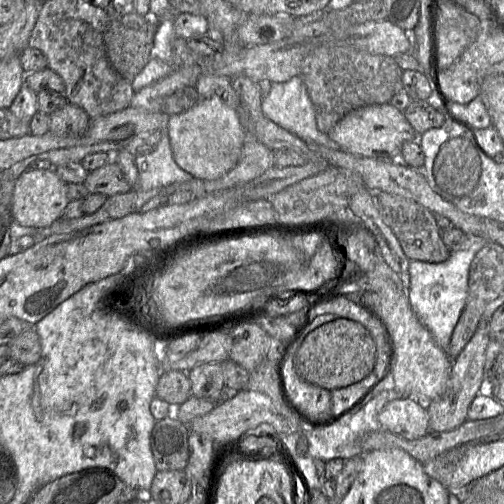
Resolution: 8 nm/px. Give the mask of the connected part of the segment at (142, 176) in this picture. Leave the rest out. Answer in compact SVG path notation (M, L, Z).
M163 130L162 137L151 153L136 156L138 183L132 189L150 190L173 183L189 181L194 177L175 162L168 133Z

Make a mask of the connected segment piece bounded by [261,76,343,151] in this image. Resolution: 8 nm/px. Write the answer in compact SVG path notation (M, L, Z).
M299 76L293 77L284 83L270 84L268 88L265 89L261 108L266 119L294 134L307 145L343 150L343 147L331 140L326 133L318 130L314 106L308 95L306 86Z

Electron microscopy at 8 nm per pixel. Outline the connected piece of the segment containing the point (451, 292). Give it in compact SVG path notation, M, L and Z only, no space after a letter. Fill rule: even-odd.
M468 234L468 238L468 248L451 252L443 262L410 260L408 266L407 294L410 306L435 343L446 353L454 327L466 304L470 264L477 252L490 242L472 234Z

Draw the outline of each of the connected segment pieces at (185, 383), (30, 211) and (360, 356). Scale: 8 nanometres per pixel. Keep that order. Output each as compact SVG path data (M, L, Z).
M164 371L157 382L155 396L166 401L173 408L184 403L191 395L191 382L187 372Z
M53 168L26 170L16 180L9 206L12 219L22 226L43 229L59 219L70 202L65 192L65 182Z
M338 318L326 322L307 334L299 337L288 352L283 362L283 380L287 395L298 394L300 386L307 388L322 387L334 390L349 386L364 379L371 373L376 363L376 346L370 332L359 322Z

